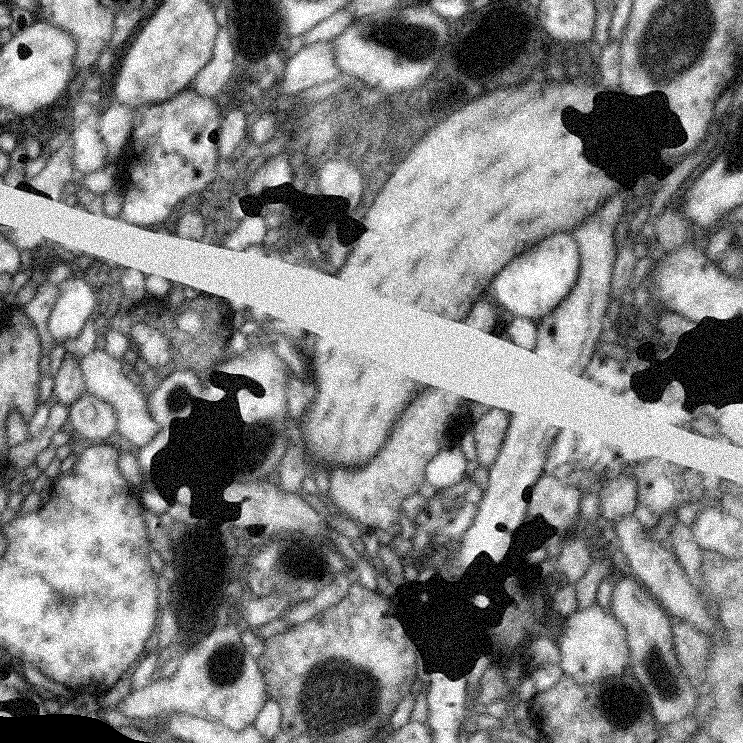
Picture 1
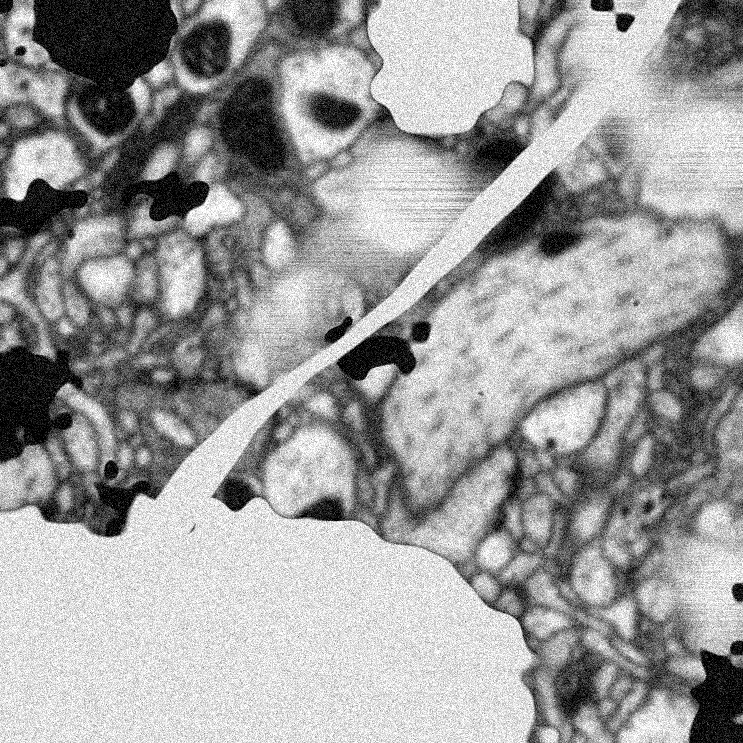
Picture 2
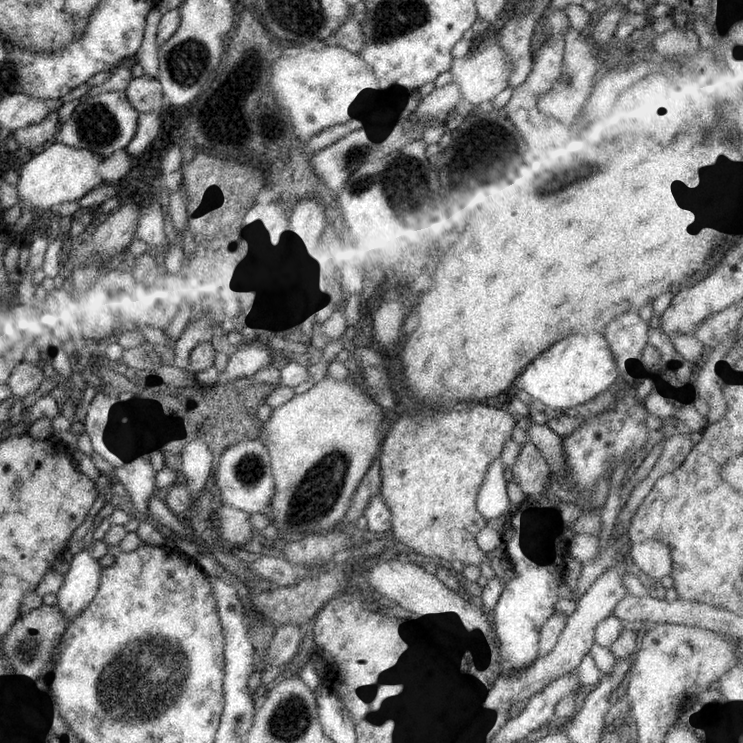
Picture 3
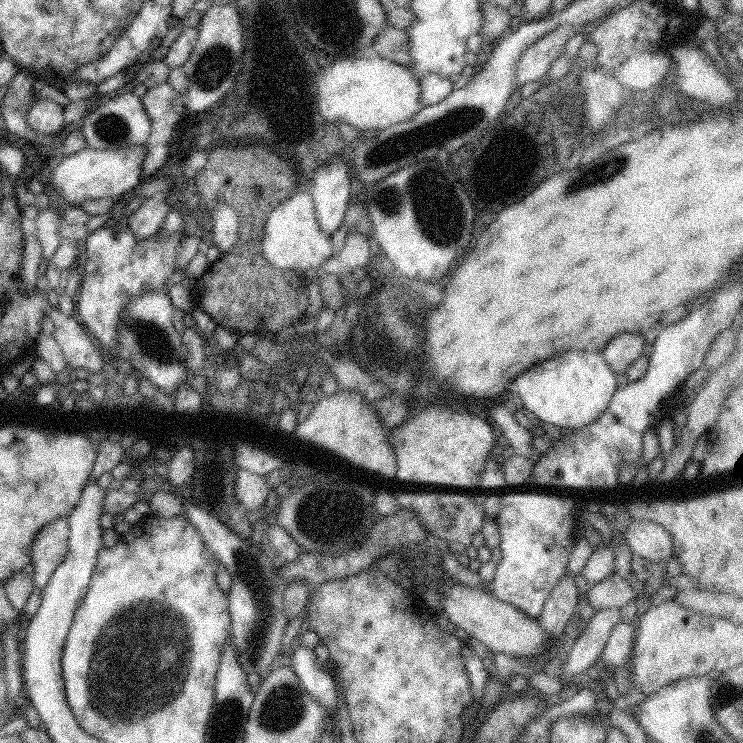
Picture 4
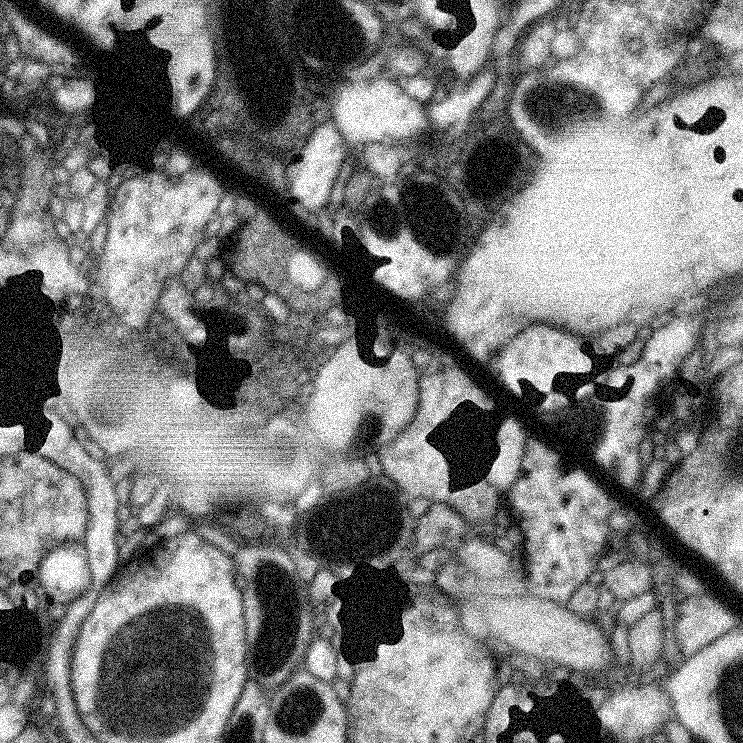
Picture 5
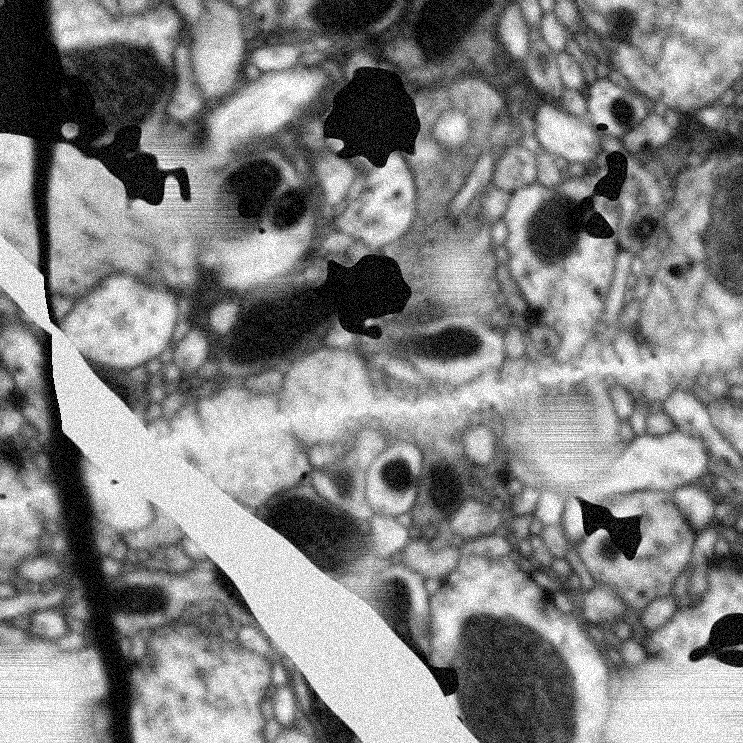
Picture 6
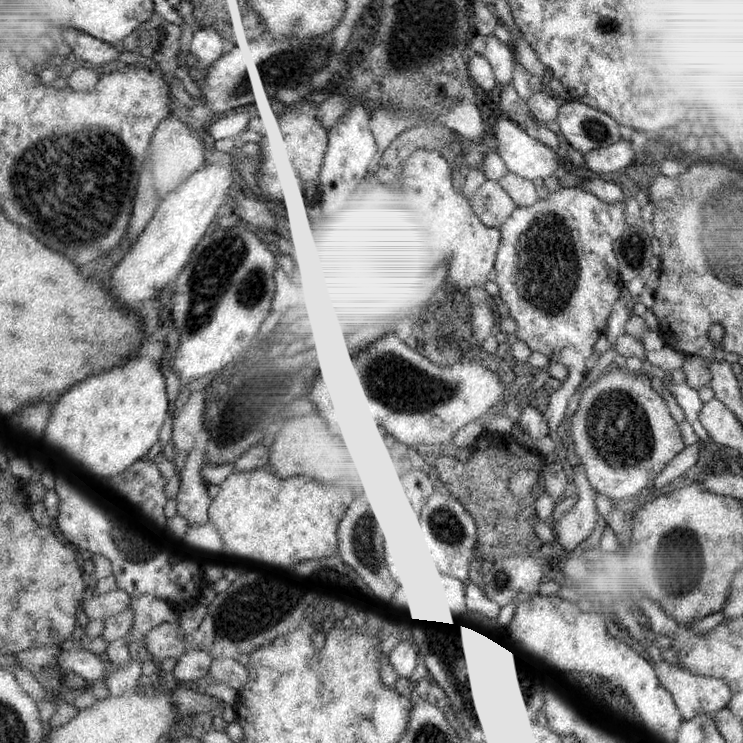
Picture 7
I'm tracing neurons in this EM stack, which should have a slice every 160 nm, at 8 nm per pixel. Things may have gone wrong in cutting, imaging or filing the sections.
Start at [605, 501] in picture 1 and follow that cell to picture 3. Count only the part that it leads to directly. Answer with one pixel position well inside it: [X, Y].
[653, 557]

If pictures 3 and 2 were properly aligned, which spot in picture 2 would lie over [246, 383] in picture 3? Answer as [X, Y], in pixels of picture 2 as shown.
[237, 394]

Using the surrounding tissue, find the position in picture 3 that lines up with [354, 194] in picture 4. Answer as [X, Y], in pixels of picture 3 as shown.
[342, 189]

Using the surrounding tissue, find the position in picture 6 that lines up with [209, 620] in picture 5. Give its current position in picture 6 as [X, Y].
[469, 630]

